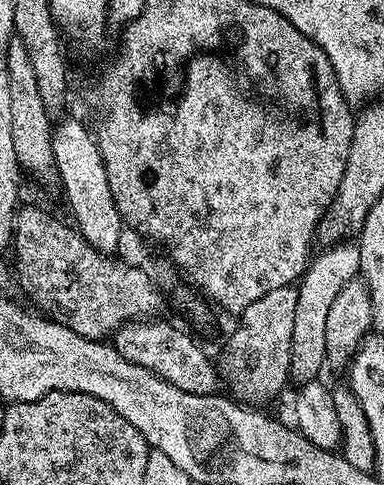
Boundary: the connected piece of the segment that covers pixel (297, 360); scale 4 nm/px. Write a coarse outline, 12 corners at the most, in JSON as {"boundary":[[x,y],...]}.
{"boundary":[[356,241],[326,245],[297,286],[289,373],[326,365],[327,312],[361,273]]}

